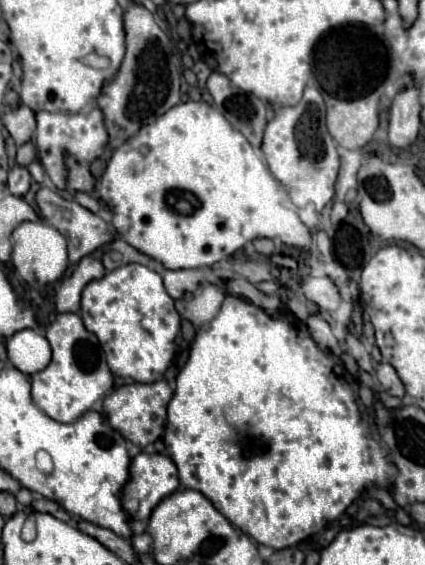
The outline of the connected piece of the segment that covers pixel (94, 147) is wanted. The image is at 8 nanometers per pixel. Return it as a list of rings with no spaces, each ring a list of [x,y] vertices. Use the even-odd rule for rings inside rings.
[[[96,106],[90,112],[80,114],[52,114],[52,112],[36,112],[36,150],[38,160],[44,166],[46,176],[58,190],[66,190],[66,156],[72,156],[78,164],[92,162],[100,158],[108,144],[106,124],[102,118],[102,110]]]

